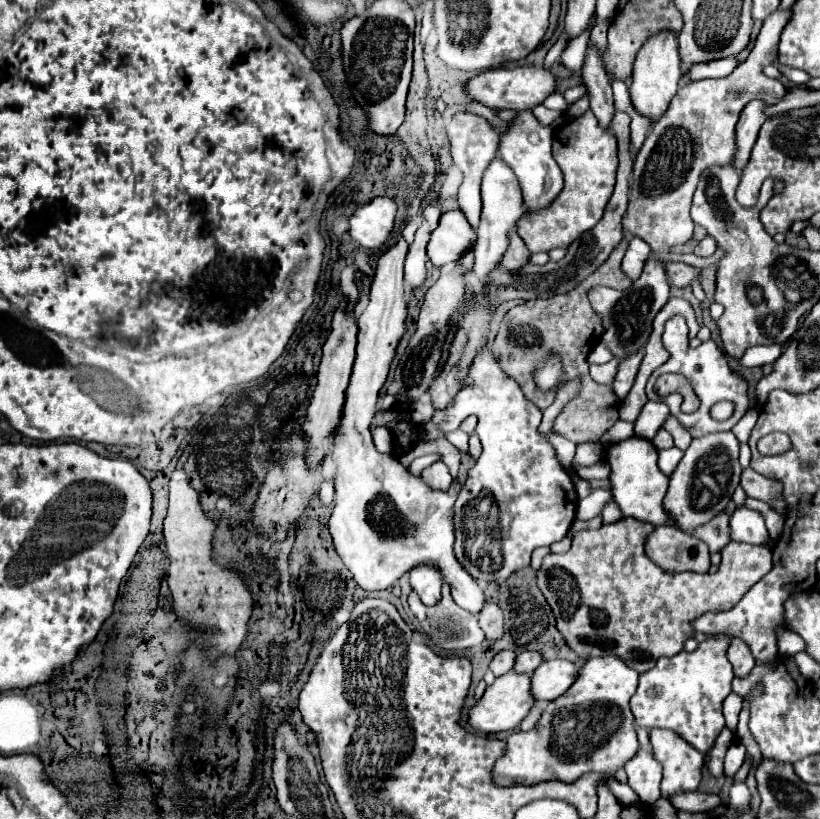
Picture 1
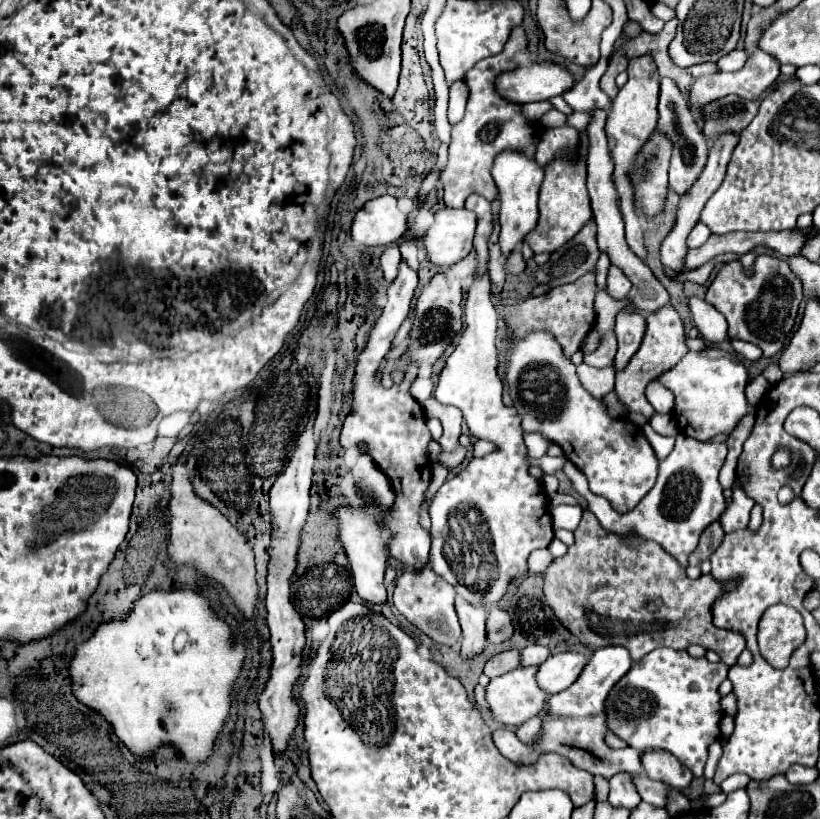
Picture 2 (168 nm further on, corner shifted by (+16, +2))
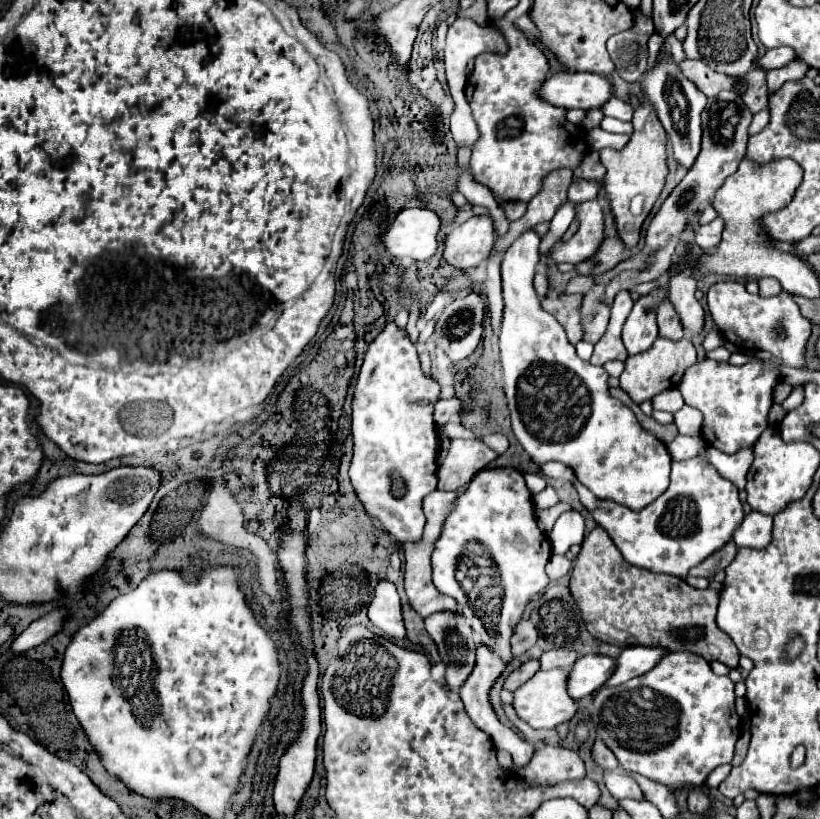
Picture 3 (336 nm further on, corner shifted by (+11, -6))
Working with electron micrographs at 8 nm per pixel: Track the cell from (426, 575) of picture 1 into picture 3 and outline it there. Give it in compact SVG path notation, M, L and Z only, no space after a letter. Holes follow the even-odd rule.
M393 322L385 326L385 330L369 344L367 354L363 358L363 366L357 376L355 396L353 396L353 460L349 468L349 478L359 496L365 510L377 518L383 528L397 538L397 542L419 542L425 526L425 516L421 502L427 494L437 488L437 426L433 422L433 404L439 402L439 384L431 378L425 378L419 366L419 358L415 346L411 344L405 330L399 330ZM415 400L429 400L429 406L417 406ZM389 470L397 470L407 482L407 494L403 498L395 498L391 494Z

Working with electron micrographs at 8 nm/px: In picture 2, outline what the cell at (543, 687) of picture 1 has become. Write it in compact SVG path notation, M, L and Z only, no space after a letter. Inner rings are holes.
M562 652L548 656L546 662L538 666L536 682L546 694L556 694L568 688L586 664L586 656L576 652Z

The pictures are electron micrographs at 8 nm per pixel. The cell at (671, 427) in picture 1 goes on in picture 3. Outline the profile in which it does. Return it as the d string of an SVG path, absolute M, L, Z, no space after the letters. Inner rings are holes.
M657 338L649 350L635 354L635 356L629 356L625 360L625 370L621 374L621 388L637 404L641 404L643 400L653 398L655 394L677 384L683 378L685 370L689 366L693 366L695 362L697 362L697 352L695 352L695 346L689 342L689 338L681 338L677 342L671 342L667 338Z

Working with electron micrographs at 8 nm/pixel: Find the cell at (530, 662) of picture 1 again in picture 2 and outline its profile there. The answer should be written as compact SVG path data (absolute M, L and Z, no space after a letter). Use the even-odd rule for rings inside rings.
M526 646L520 650L520 666L538 666L550 656L550 650L546 646Z

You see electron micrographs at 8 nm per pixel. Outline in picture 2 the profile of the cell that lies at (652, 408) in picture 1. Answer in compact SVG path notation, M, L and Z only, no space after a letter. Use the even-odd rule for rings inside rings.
M650 382L646 387L645 396L647 400L650 400L654 410L658 410L659 413L668 414L672 412L672 394L659 382Z

